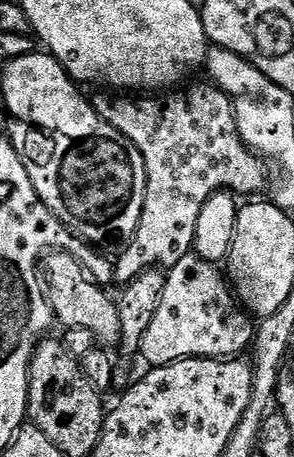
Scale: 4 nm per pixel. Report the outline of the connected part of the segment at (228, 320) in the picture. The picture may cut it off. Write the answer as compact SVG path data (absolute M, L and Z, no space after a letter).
M190 255L179 259L179 263L168 270L167 291L159 303L159 311L155 311L155 319L151 319L151 327L147 327L147 336L141 341L140 356L145 357L146 366L170 365L176 361L186 361L189 357L237 359L244 354L241 353L244 349L246 352L252 346L254 322L239 304L226 274L217 269L220 268L214 262Z

